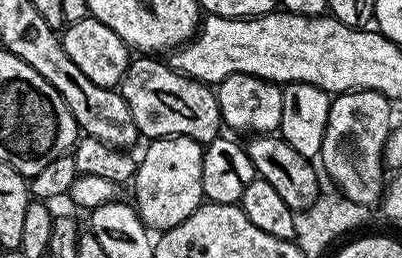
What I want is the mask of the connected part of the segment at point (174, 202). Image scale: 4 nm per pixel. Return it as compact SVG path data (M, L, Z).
M175 136L154 138L148 143L145 155L140 155L137 172L131 179L133 194L137 197L135 209L146 227L153 232L164 232L175 228L191 212L203 204L203 156L202 143Z

